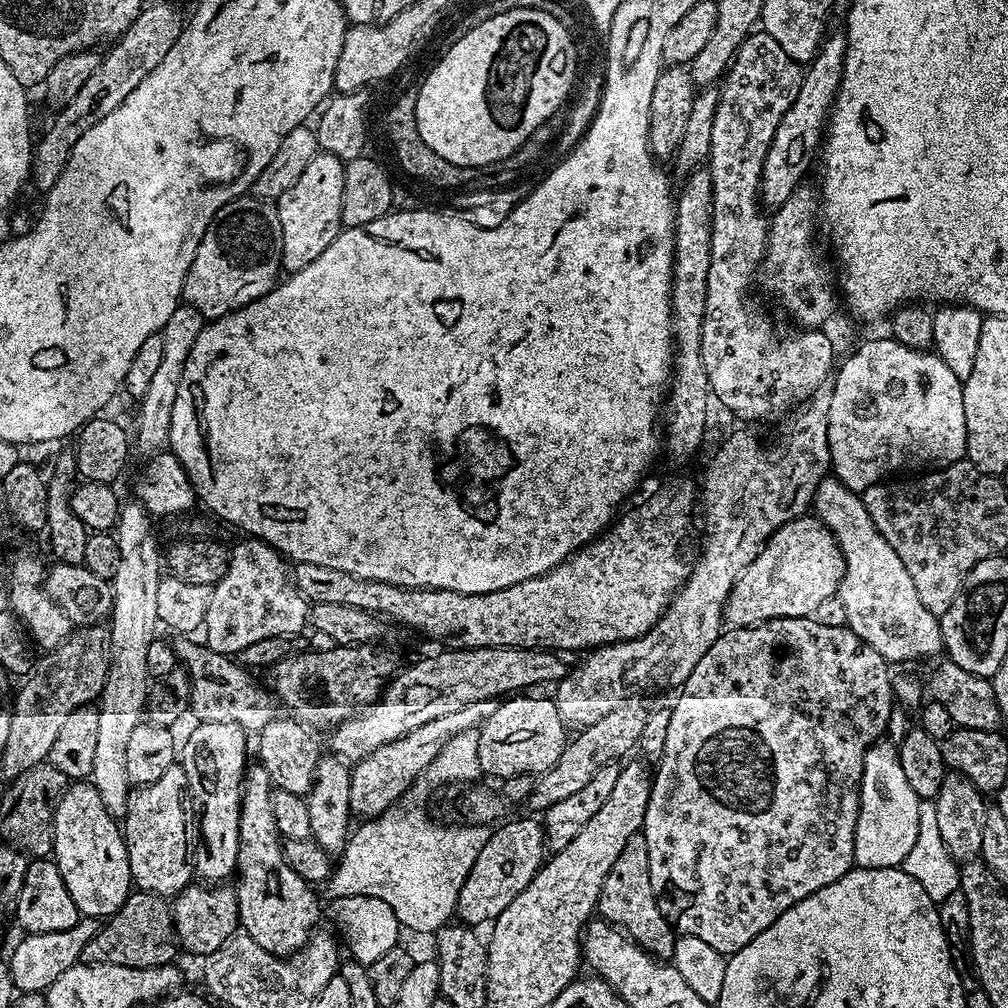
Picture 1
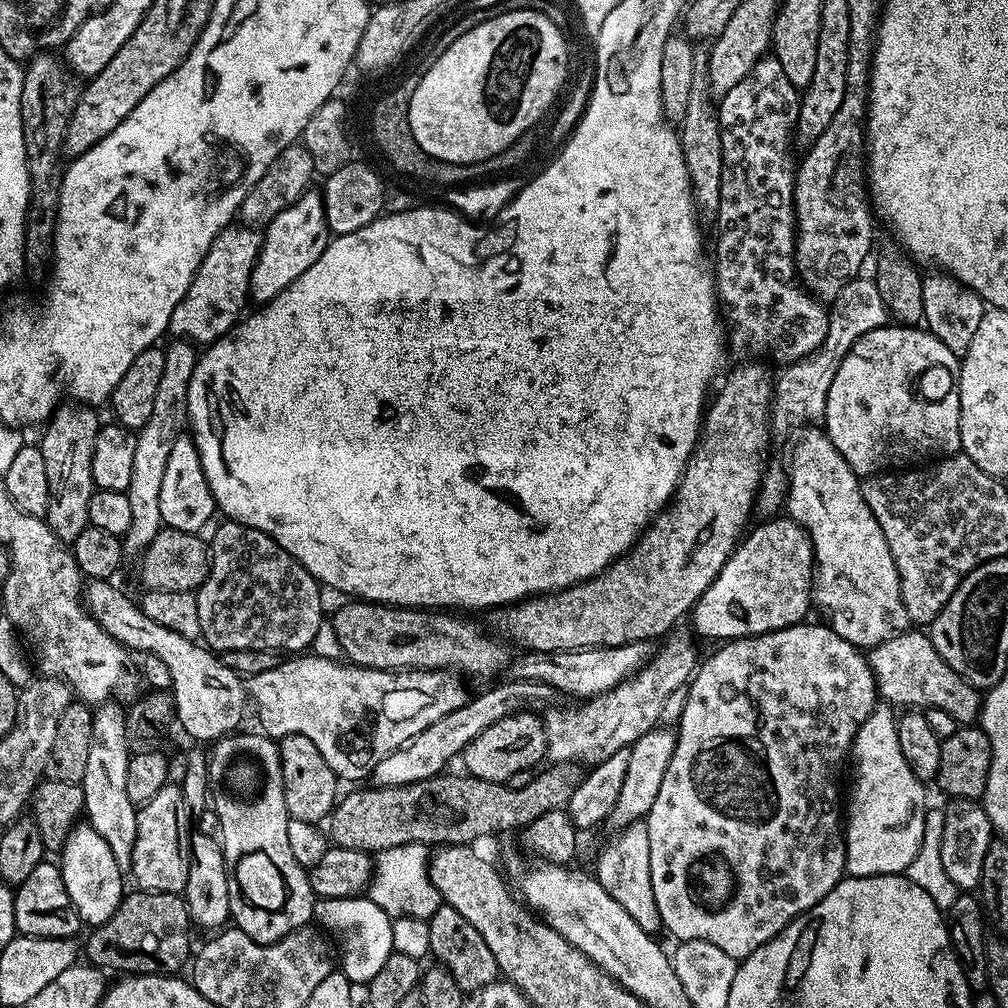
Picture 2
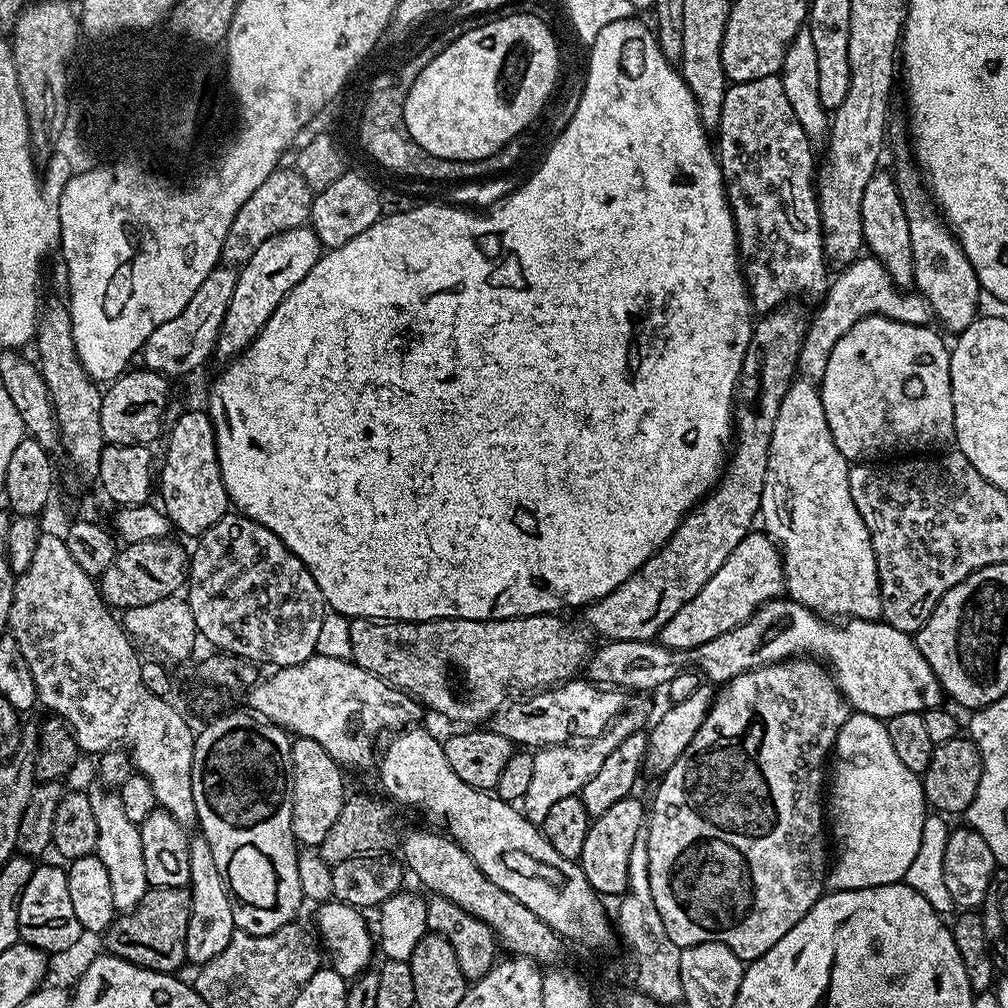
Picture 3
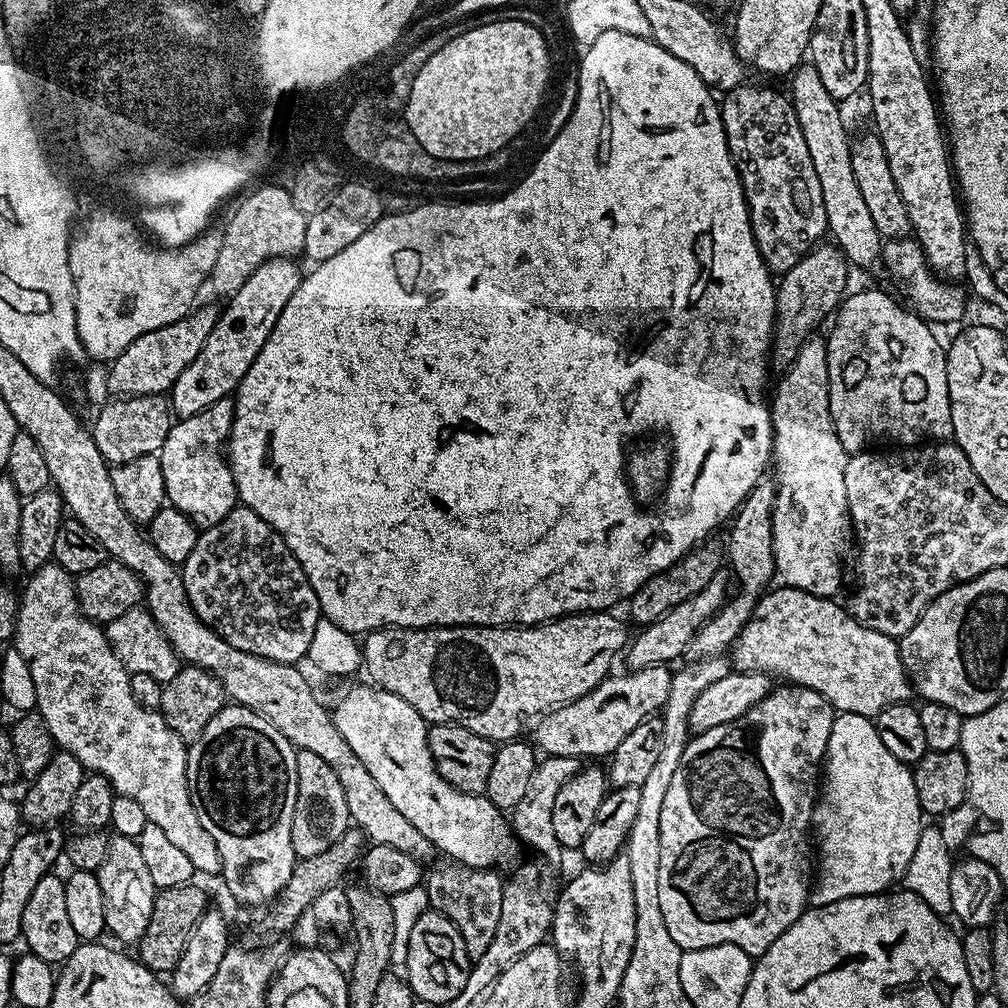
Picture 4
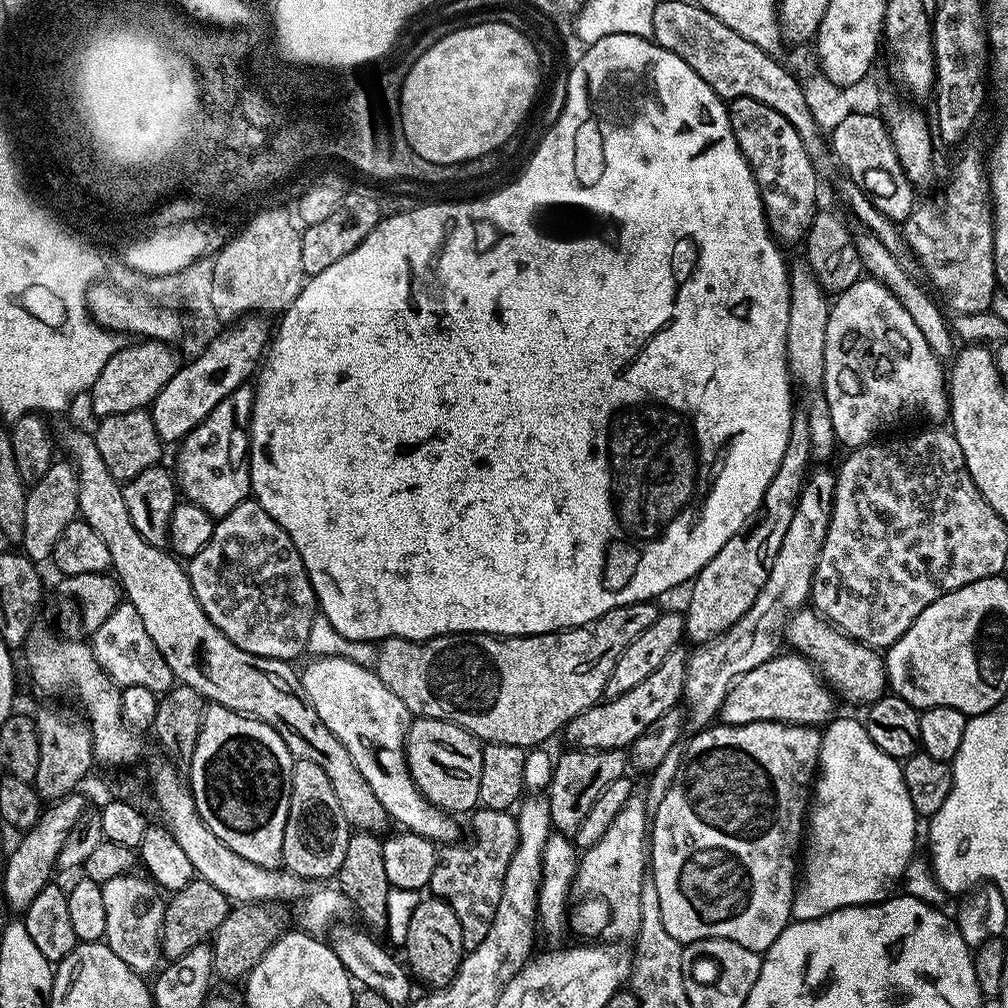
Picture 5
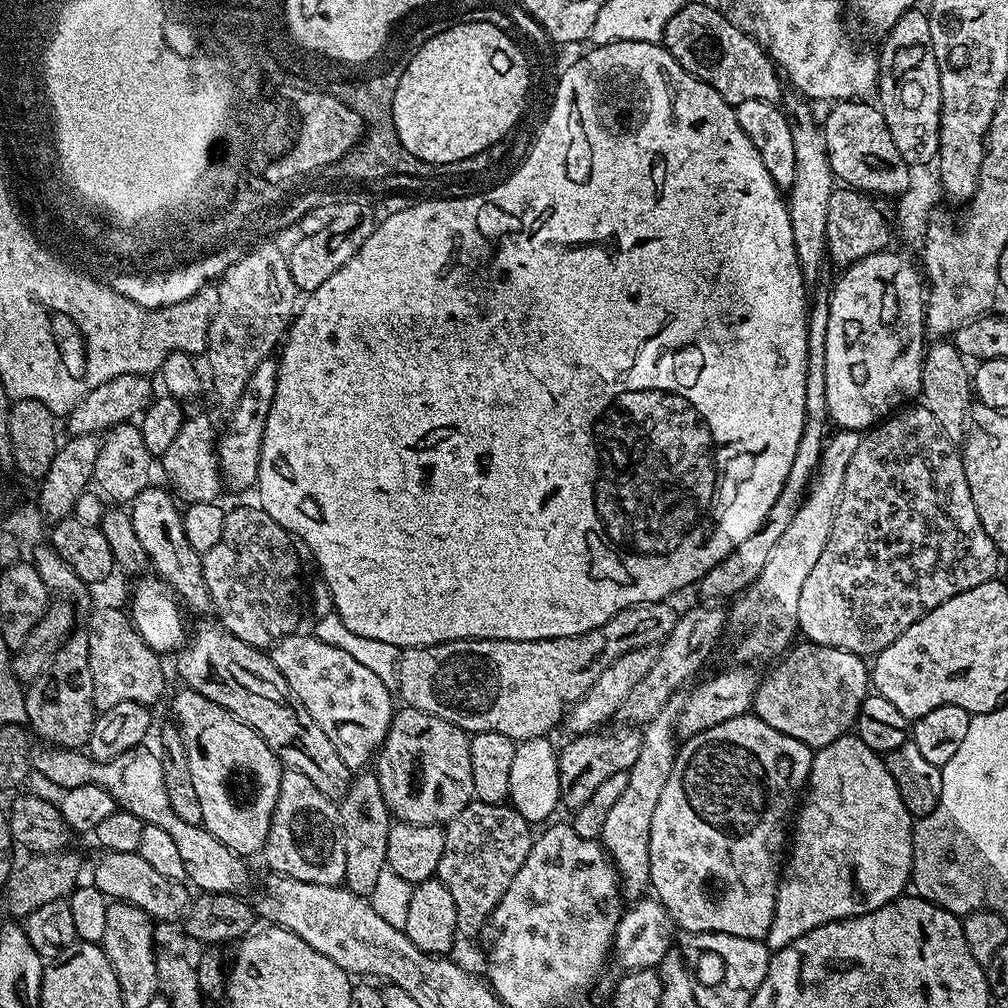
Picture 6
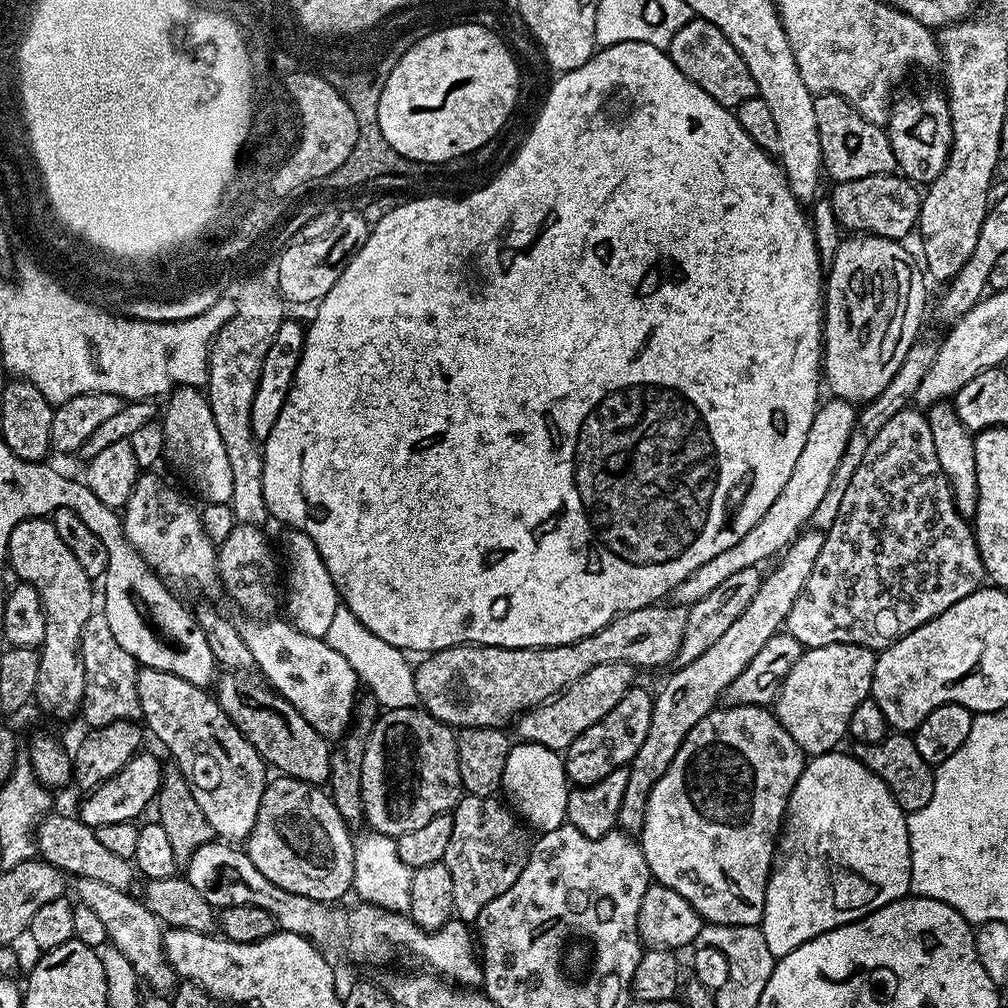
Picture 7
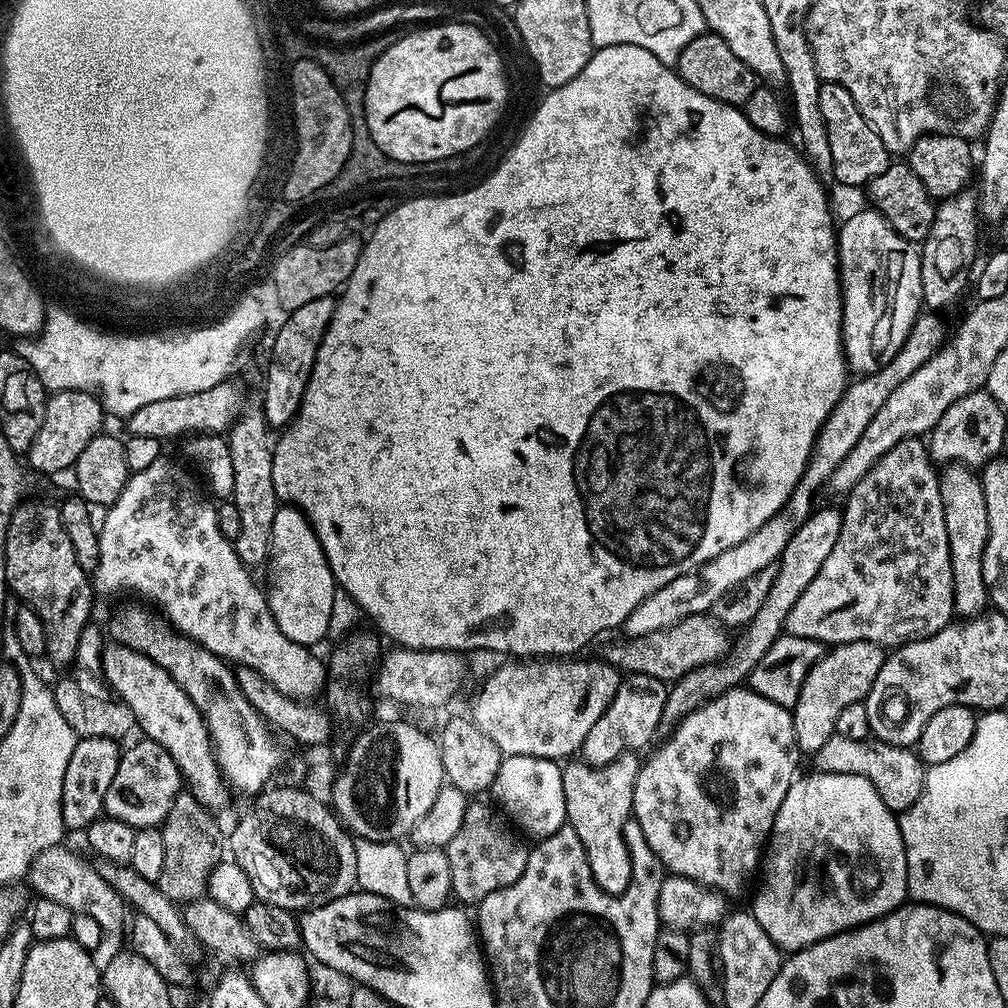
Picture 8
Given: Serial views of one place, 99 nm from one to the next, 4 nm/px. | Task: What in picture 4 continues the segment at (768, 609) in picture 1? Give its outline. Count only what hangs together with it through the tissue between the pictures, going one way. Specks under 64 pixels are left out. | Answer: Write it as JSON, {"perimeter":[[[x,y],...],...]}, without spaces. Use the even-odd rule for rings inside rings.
{"perimeter":[[[718,574],[706,587],[698,590],[694,598],[686,598],[686,602],[678,602],[674,610],[670,610],[660,620],[653,624],[645,624],[639,629],[640,633],[631,637],[626,648],[628,656],[628,668],[634,672],[641,672],[643,668],[658,666],[659,664],[671,665],[688,648],[688,643],[696,640],[696,632],[717,611],[725,605],[726,597],[729,595],[728,584],[723,580],[723,575]]]}

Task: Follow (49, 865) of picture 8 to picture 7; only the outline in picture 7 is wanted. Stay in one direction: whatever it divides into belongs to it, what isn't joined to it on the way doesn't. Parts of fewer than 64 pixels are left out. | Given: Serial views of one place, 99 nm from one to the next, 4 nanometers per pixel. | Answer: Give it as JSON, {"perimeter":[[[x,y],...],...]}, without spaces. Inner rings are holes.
{"perimeter":[[[77,879],[75,884],[75,899],[90,906],[90,910],[94,910],[94,914],[98,914],[102,922],[106,922],[109,941],[123,956],[130,958],[130,966],[134,966],[141,981],[147,985],[149,983],[155,993],[171,993],[178,984],[178,977],[164,953],[161,921],[145,906],[143,899],[136,897],[135,900],[131,891],[114,890],[114,886],[106,886],[106,882]]]}

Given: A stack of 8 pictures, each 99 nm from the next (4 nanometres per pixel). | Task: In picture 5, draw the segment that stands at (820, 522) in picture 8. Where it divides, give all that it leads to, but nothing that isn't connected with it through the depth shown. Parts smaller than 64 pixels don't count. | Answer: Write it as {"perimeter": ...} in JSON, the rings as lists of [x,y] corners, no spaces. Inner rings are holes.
{"perimeter":[[[643,795],[626,798],[626,804],[618,810],[614,822],[606,834],[594,846],[583,849],[572,880],[570,893],[570,928],[588,942],[628,942],[640,930],[642,918],[642,886],[646,882],[646,869],[650,864],[650,852],[646,845],[650,840],[650,812]]]}

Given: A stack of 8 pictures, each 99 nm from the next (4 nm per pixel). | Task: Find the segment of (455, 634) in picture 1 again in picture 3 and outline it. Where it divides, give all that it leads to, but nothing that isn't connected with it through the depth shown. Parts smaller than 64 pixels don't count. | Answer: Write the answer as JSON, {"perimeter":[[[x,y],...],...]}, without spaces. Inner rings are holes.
{"perimeter":[[[789,302],[781,304],[780,307],[761,315],[755,321],[752,337],[750,338],[750,346],[746,350],[746,358],[742,364],[740,371],[740,380],[736,383],[736,398],[734,401],[734,445],[736,449],[731,449],[730,455],[726,460],[726,467],[723,469],[722,475],[715,488],[685,516],[683,522],[676,527],[674,534],[666,543],[650,559],[648,559],[641,568],[630,578],[626,578],[626,582],[622,582],[622,586],[618,586],[618,590],[614,590],[610,594],[606,594],[606,598],[597,600],[594,604],[589,604],[583,609],[582,615],[584,620],[597,632],[598,635],[604,636],[605,641],[610,640],[650,640],[655,641],[660,635],[662,626],[666,626],[666,622],[670,622],[670,618],[674,618],[674,614],[678,614],[678,610],[682,610],[682,606],[686,606],[686,602],[690,602],[698,594],[698,590],[702,590],[702,586],[706,586],[706,582],[710,582],[710,578],[714,578],[714,574],[718,574],[718,566],[722,566],[722,562],[726,562],[726,558],[730,558],[730,554],[734,550],[734,546],[738,546],[738,542],[742,542],[742,538],[746,538],[748,533],[753,531],[754,525],[757,523],[760,514],[760,503],[762,502],[762,490],[766,482],[766,466],[768,465],[768,455],[770,454],[770,438],[774,434],[774,418],[778,418],[778,406],[782,406],[782,398],[786,398],[786,390],[790,390],[792,381],[797,379],[798,369],[800,367],[800,351],[802,344],[808,333],[808,325],[810,323],[809,313],[804,313],[804,308],[800,302]]]}

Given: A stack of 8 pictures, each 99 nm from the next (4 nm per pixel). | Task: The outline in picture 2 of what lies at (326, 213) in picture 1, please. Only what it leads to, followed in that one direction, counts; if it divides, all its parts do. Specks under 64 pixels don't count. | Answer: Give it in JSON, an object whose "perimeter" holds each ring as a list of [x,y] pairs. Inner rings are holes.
{"perimeter":[[[309,190],[304,192],[298,202],[286,206],[282,214],[275,216],[271,222],[263,229],[264,244],[260,248],[260,256],[256,260],[256,265],[250,278],[248,287],[249,297],[257,305],[263,306],[268,301],[273,300],[290,282],[294,282],[326,250],[330,239],[328,223],[326,222],[326,210],[324,209],[324,197],[319,191]]]}

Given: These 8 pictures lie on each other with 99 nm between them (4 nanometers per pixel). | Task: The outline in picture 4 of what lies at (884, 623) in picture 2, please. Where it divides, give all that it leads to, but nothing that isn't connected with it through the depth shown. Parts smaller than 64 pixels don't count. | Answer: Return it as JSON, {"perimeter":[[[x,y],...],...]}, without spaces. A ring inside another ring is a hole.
{"perimeter":[[[813,334],[808,341],[798,350],[798,354],[793,358],[792,365],[783,373],[780,385],[776,388],[776,393],[771,393],[770,407],[772,410],[772,459],[771,463],[776,464],[774,479],[776,482],[776,497],[773,502],[772,524],[773,524],[773,558],[775,560],[775,575],[784,580],[783,583],[790,588],[806,590],[815,596],[835,597],[836,591],[840,588],[840,583],[844,580],[844,568],[840,565],[840,559],[844,556],[848,544],[850,548],[850,537],[853,535],[852,519],[848,517],[848,503],[846,502],[846,462],[849,453],[844,451],[842,442],[838,442],[836,427],[830,414],[830,398],[828,397],[828,346],[823,335]]]}

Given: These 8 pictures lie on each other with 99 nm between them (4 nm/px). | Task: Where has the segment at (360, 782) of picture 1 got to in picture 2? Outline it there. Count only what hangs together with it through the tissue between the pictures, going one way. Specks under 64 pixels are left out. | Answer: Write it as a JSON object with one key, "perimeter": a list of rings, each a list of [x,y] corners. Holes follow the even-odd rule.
{"perimeter":[[[509,679],[507,683],[493,683],[488,686],[493,688],[488,688],[477,696],[473,695],[461,708],[446,714],[446,718],[438,718],[438,722],[426,726],[422,734],[418,734],[398,750],[386,754],[386,758],[382,758],[378,766],[374,766],[371,783],[378,788],[397,788],[403,784],[413,784],[439,776],[455,756],[457,759],[463,753],[465,746],[474,742],[474,738],[482,734],[482,730],[494,726],[494,722],[507,716],[515,716],[517,712],[540,714],[553,707],[554,693],[550,686],[535,684],[532,680]]]}

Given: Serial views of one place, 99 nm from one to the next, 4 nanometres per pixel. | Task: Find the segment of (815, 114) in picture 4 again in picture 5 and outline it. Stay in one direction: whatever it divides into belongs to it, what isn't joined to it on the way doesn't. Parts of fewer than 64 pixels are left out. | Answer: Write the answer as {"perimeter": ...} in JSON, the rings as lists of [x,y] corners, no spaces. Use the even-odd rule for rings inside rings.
{"perimeter":[[[871,234],[863,235],[857,235],[855,242],[864,272],[871,279],[885,284],[890,290],[890,294],[894,294],[894,298],[898,298],[898,302],[902,302],[906,314],[910,314],[910,318],[914,318],[914,326],[918,326],[918,330],[922,330],[922,338],[926,338],[926,346],[930,346],[933,356],[943,358],[943,356],[949,355],[948,357],[951,357],[954,352],[954,347],[952,348],[954,333],[946,316],[944,320],[943,314],[940,313],[941,305],[938,303],[937,297],[930,292],[929,294],[924,292],[911,274],[900,265],[903,264],[901,257],[890,254],[890,250],[886,250],[886,246],[882,246],[882,242],[878,242],[878,238]]]}

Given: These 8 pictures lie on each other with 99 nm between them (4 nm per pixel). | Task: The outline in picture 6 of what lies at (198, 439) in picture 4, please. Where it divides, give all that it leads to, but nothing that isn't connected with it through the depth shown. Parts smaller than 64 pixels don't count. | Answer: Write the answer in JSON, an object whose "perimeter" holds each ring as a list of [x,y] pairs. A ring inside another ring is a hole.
{"perimeter":[[[269,358],[262,361],[258,370],[250,378],[247,390],[242,398],[231,409],[228,429],[219,433],[215,441],[215,454],[219,461],[220,478],[225,489],[232,492],[244,492],[247,488],[255,489],[260,479],[260,447],[262,434],[266,426],[266,418],[270,414],[270,402],[274,398],[274,390],[278,390],[279,363]]]}

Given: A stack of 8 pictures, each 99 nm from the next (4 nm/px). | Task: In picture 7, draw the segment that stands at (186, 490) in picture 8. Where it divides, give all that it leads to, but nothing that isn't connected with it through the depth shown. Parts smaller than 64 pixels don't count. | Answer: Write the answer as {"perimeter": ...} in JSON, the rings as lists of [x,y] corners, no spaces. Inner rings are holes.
{"perimeter":[[[145,471],[122,509],[126,538],[161,578],[215,581],[218,548],[206,538],[206,530],[202,530],[200,508],[192,505],[178,489],[171,488],[158,473]],[[269,618],[267,620],[245,619],[239,625],[242,638],[250,654],[254,654],[254,662],[259,675],[274,689],[314,730],[318,730],[325,738],[339,738],[348,731],[354,720],[358,703],[360,679],[354,674],[350,662],[338,654],[338,650],[330,650],[324,639],[310,637],[300,633],[287,619]]]}

